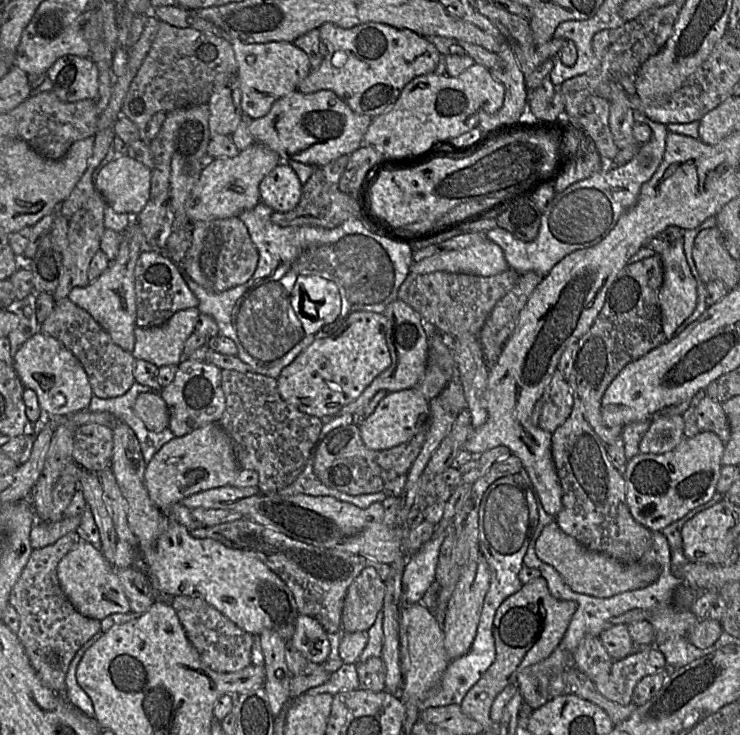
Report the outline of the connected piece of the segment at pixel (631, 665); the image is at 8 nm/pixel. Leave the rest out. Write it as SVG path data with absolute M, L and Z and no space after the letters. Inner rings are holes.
M657 647L640 648L624 659L613 662L606 682L594 683L598 692L606 699L625 706L632 703L632 693L636 684L645 676L653 675L667 666L665 656Z

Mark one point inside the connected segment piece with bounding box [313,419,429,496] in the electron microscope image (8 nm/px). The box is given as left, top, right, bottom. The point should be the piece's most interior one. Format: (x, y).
(342, 462)

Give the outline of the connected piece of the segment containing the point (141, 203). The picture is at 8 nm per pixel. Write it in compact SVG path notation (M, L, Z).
M122 156L112 160L97 174L94 187L117 213L137 215L145 207L150 193L151 169Z

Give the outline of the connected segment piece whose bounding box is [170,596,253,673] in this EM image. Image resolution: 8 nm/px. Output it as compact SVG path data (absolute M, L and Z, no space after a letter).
M176 596L170 598L185 632L196 648L201 661L219 673L237 672L251 665L253 635L243 631L216 608L199 597Z

